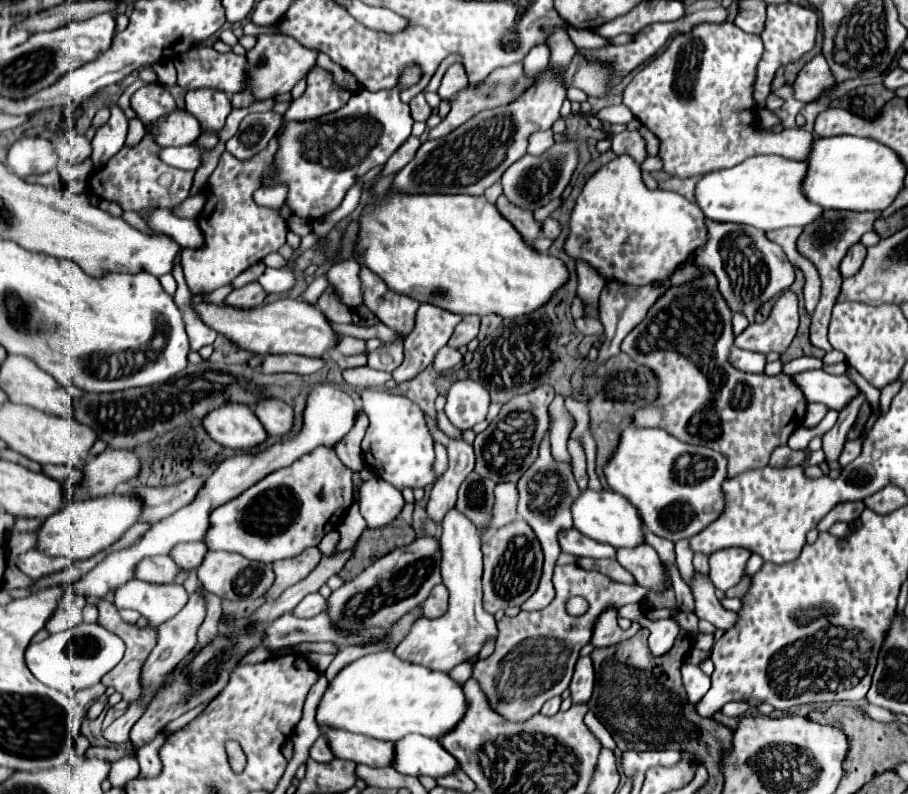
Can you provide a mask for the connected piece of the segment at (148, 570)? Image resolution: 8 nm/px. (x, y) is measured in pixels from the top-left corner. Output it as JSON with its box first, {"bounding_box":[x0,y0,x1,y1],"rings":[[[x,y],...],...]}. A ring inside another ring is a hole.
{"bounding_box":[136,557,182,583],"rings":[[[148,557],[136,567],[136,579],[146,583],[174,583],[182,569],[174,565],[172,557]]]}

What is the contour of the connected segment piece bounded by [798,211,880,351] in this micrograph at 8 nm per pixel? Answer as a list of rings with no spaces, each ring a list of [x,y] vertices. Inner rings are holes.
[[[824,211],[824,215],[820,217],[820,221],[804,227],[804,233],[798,239],[798,251],[808,257],[820,273],[822,279],[822,297],[820,303],[812,315],[812,325],[810,325],[810,341],[814,347],[830,351],[830,343],[828,343],[828,323],[830,323],[830,315],[834,305],[838,303],[842,285],[842,275],[838,271],[840,261],[844,259],[846,251],[856,245],[860,241],[860,237],[868,231],[872,231],[872,223],[878,219],[880,213],[856,213],[856,211]]]

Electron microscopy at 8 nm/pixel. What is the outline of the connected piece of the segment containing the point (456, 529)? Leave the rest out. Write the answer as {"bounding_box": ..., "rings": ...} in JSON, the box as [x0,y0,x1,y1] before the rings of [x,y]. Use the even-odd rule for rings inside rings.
{"bounding_box":[394,509,498,673],"rings":[[[452,509],[444,517],[442,529],[444,533],[440,539],[440,551],[442,551],[440,571],[442,571],[442,583],[450,591],[448,611],[438,619],[426,619],[426,617],[416,619],[408,637],[394,649],[394,653],[404,661],[448,673],[454,665],[460,665],[476,657],[488,639],[498,637],[498,629],[494,617],[486,613],[482,607],[482,585],[480,585],[482,537],[478,529],[472,525],[470,519],[466,519],[456,509]]]}

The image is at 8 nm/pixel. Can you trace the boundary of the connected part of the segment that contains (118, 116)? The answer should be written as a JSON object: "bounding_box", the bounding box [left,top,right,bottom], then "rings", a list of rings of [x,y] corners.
{"bounding_box":[92,103,128,169],"rings":[[[110,103],[110,111],[112,111],[112,117],[108,119],[106,125],[98,127],[96,137],[92,139],[92,163],[94,163],[94,169],[98,169],[112,155],[116,155],[122,149],[124,141],[126,141],[128,119],[124,117],[118,103]]]}

